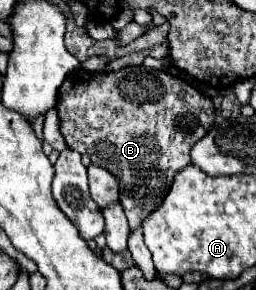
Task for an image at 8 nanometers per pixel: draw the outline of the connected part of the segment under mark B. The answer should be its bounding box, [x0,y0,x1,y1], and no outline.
[56,65,214,229]

